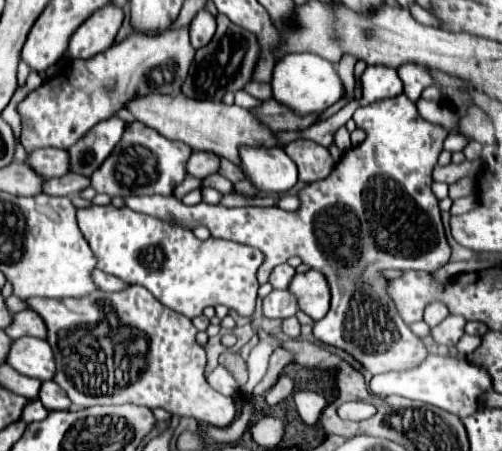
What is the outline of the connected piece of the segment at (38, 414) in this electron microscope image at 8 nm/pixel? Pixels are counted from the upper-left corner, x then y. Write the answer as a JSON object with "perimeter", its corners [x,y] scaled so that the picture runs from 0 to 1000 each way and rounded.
{"perimeter":[[[80,887],[60,891],[60,896],[48,905],[48,914],[44,914],[44,931],[48,931],[52,940],[60,940],[60,936],[68,936],[68,931],[84,931],[88,922],[96,922],[96,909],[84,900]]]}

